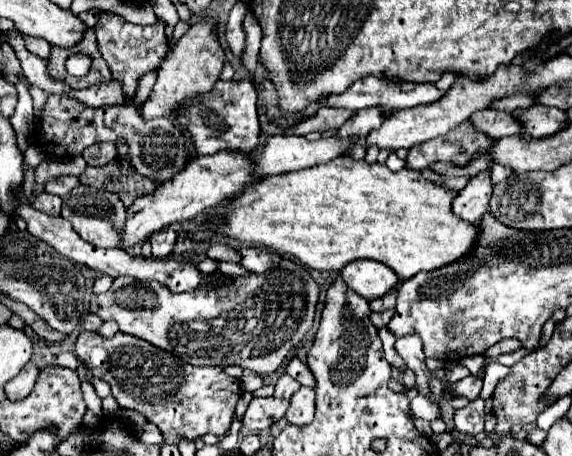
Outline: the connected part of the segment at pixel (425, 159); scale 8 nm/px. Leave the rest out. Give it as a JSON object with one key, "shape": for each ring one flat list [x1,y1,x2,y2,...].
{"shape":[[465,121,441,139,431,139,427,143,411,147,409,157,407,157,407,167,423,169,435,161,447,161,451,165,465,167,471,161,475,151,491,147,491,145,493,141,489,137,475,131,471,123]]}

